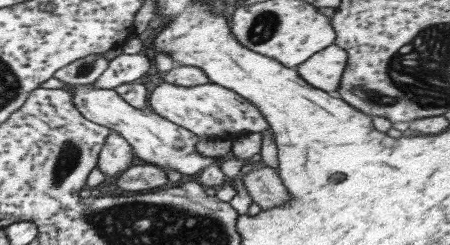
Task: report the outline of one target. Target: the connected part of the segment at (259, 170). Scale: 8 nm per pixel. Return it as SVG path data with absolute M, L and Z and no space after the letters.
M252 166L250 171L243 173L241 180L243 188L260 210L267 210L288 201L288 194L281 179L270 166Z

